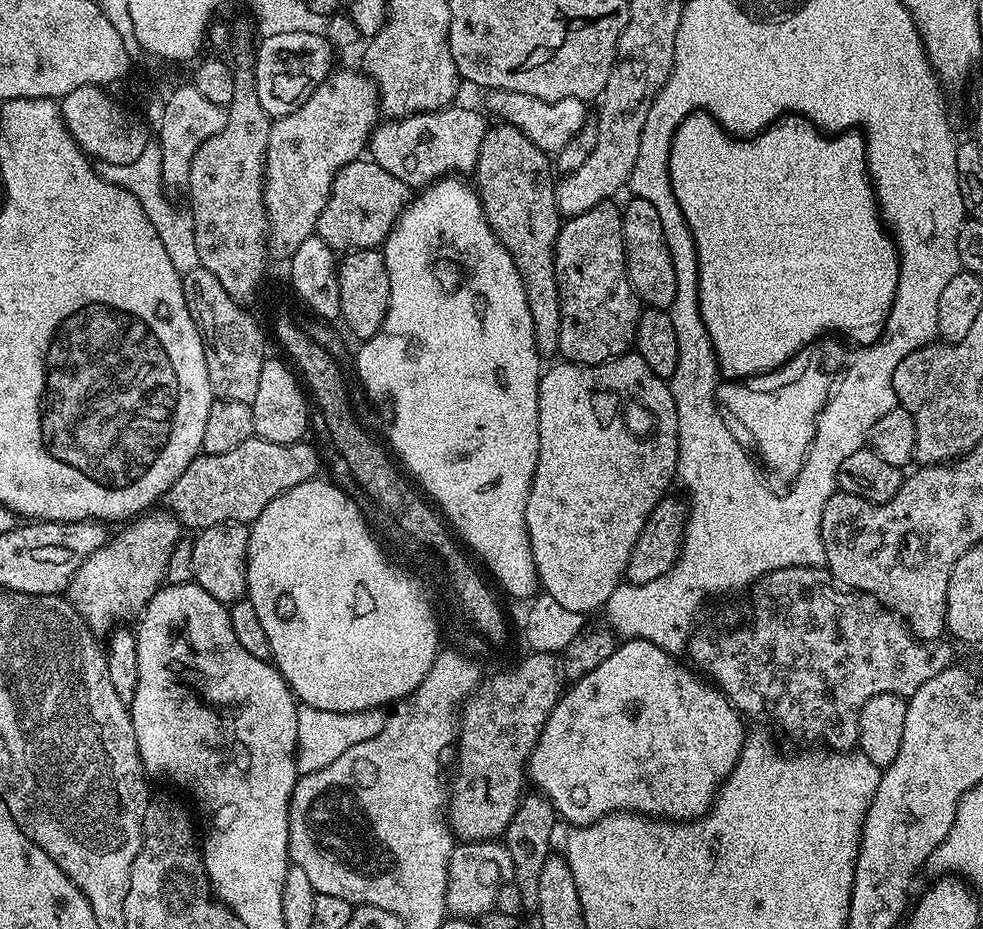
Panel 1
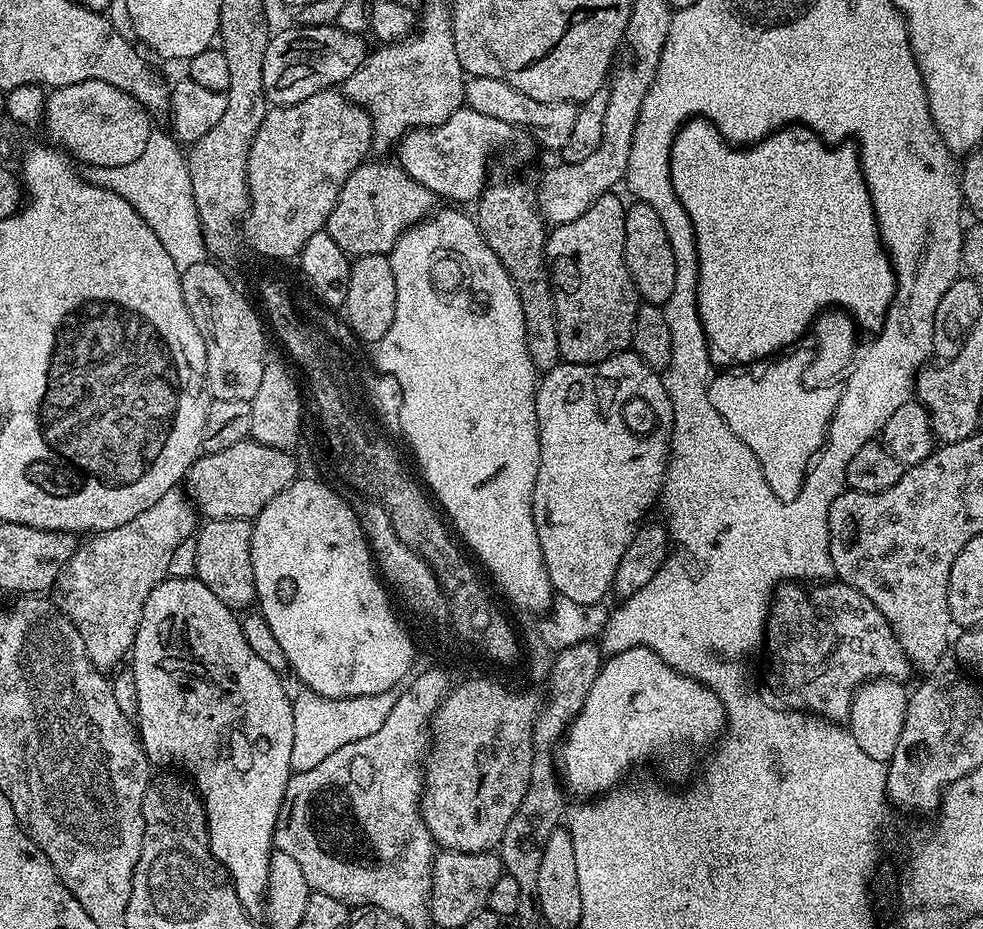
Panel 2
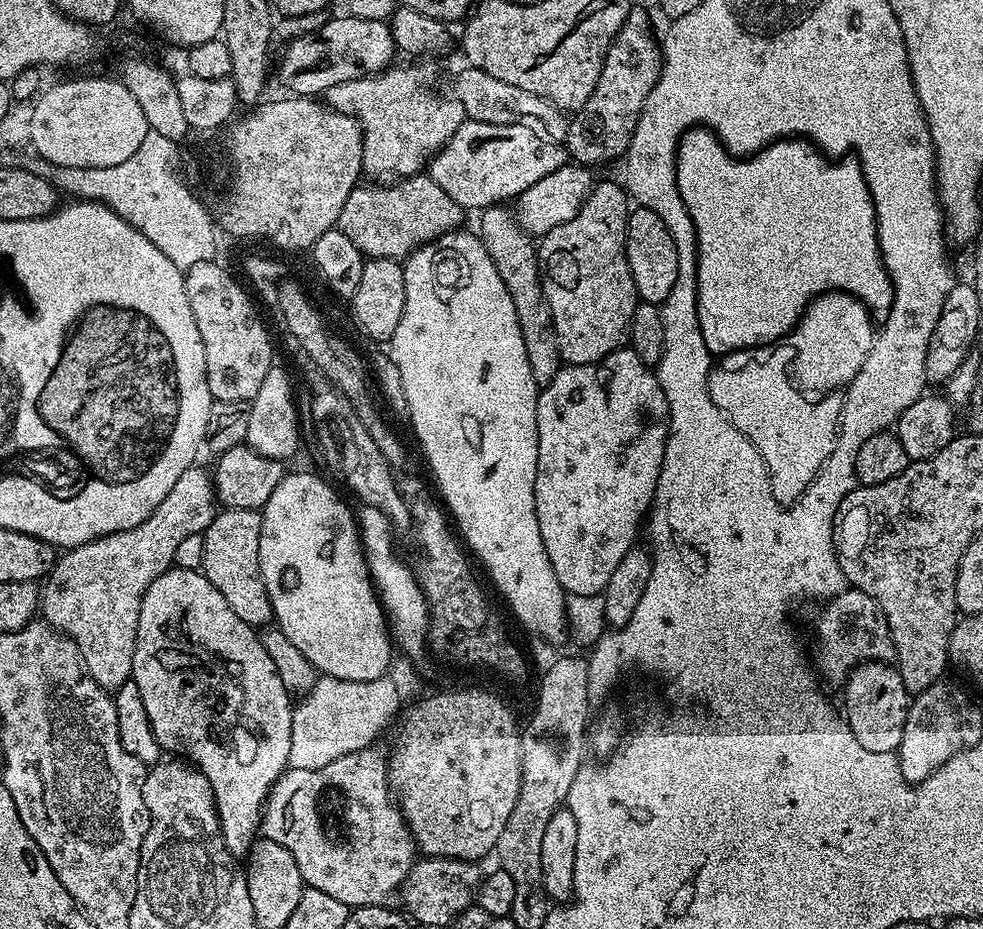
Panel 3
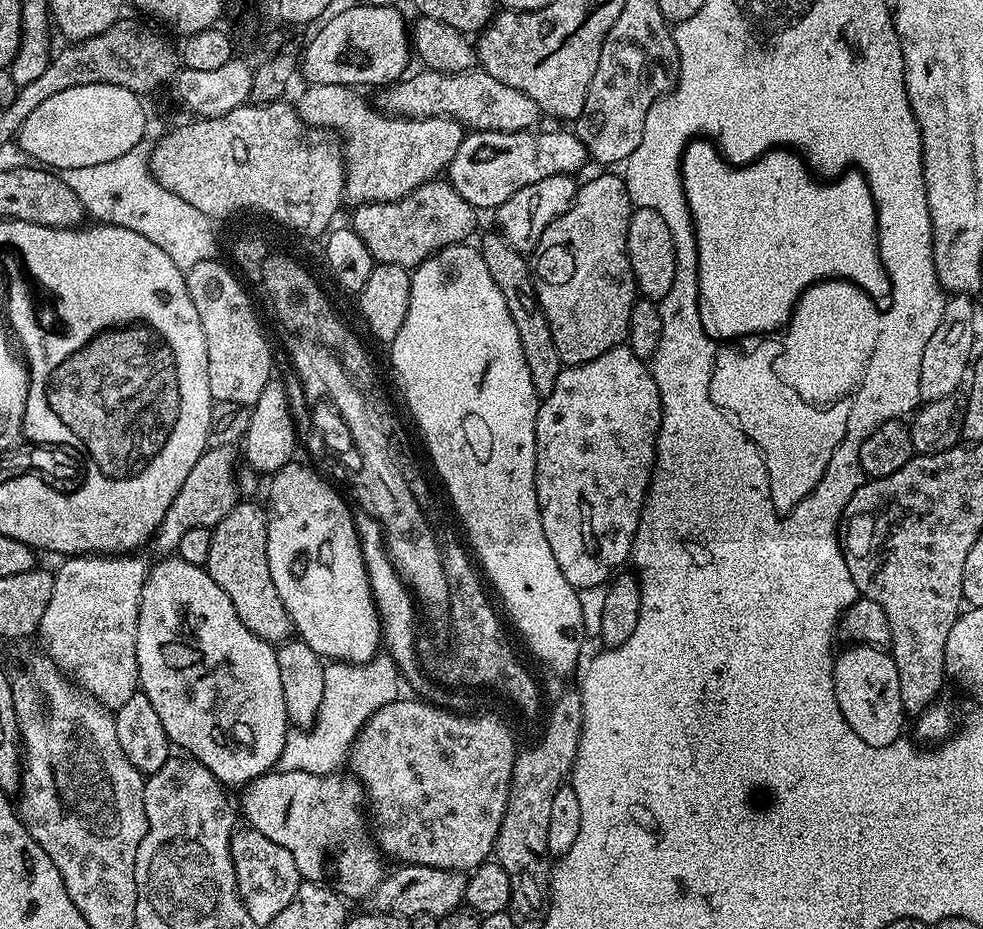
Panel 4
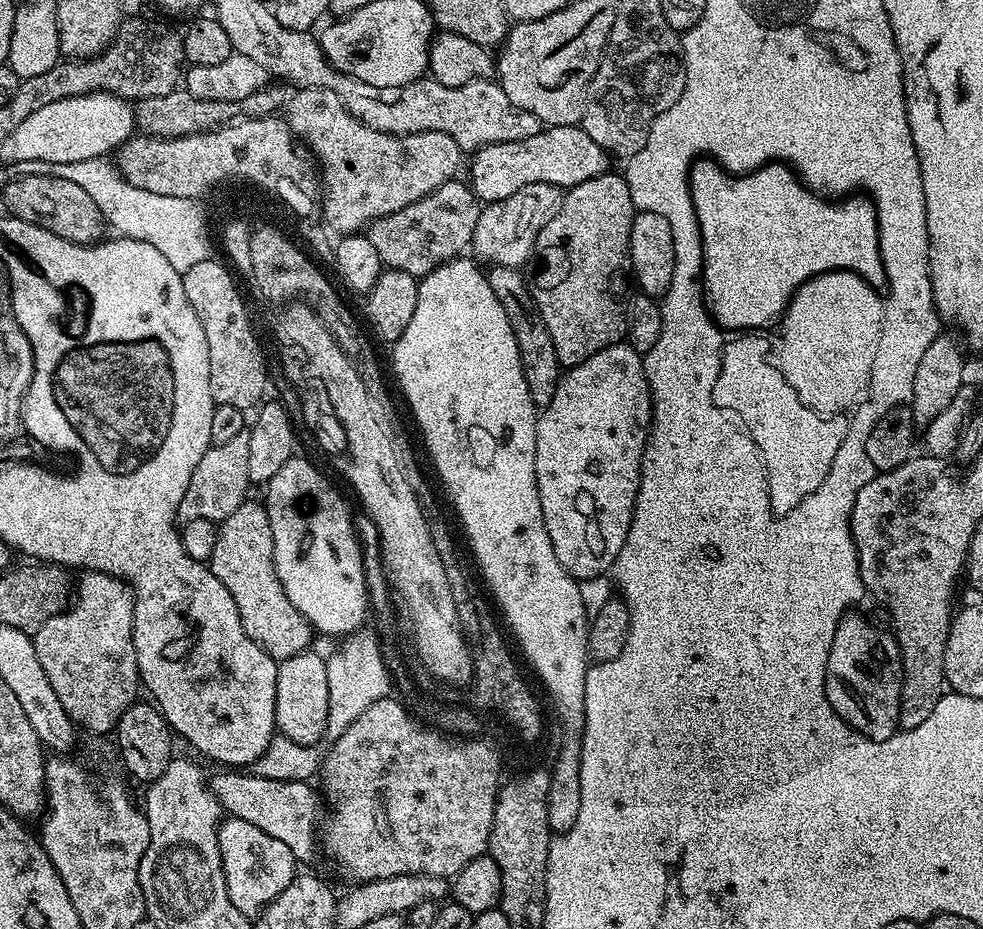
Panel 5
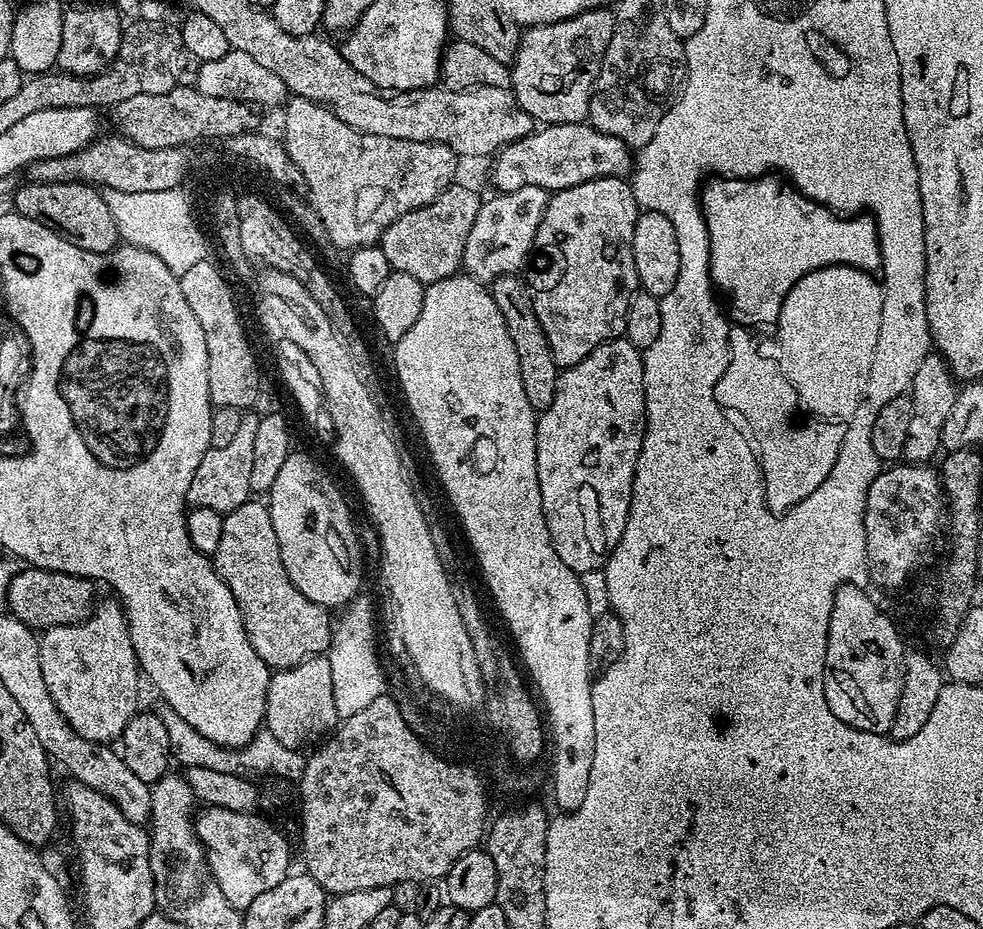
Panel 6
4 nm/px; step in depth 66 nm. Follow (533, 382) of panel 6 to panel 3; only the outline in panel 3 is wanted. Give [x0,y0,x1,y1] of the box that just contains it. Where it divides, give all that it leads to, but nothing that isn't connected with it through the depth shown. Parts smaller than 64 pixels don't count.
[478,206,562,386]

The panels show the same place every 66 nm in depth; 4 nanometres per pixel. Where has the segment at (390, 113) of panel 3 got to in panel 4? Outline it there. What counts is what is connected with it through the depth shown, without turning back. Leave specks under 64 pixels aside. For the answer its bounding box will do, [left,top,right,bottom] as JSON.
[294,84,466,206]

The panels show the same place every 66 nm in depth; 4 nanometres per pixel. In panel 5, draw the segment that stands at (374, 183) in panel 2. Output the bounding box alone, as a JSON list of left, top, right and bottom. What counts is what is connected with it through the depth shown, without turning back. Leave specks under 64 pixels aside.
[366,178,481,278]

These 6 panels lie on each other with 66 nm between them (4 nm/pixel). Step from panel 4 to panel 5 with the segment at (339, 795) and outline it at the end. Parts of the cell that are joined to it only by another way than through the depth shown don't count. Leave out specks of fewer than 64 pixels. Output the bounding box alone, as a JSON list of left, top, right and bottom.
[209,770,322,862]

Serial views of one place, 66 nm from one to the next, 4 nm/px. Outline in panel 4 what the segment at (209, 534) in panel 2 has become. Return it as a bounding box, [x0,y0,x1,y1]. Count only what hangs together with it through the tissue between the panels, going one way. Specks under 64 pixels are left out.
[207,502,293,646]

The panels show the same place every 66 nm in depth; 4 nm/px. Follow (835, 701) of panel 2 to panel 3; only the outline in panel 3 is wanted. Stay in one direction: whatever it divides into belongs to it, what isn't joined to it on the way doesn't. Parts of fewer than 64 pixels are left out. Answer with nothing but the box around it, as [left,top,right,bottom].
[810,587,895,686]

